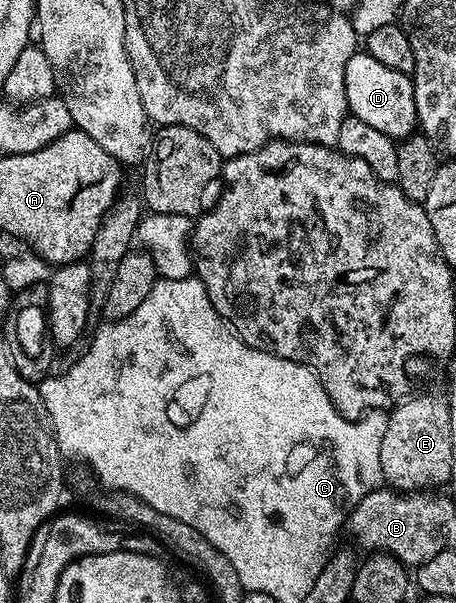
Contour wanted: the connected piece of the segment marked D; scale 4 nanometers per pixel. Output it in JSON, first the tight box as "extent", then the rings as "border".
{"extent":[344,51,418,139],"border":[[[359,51],[348,59],[348,67],[344,67],[344,91],[347,110],[356,119],[364,119],[364,123],[376,127],[376,131],[384,131],[384,135],[395,139],[408,137],[415,132],[418,116],[414,82],[407,74],[392,71],[392,67],[376,63],[370,53]]]}

